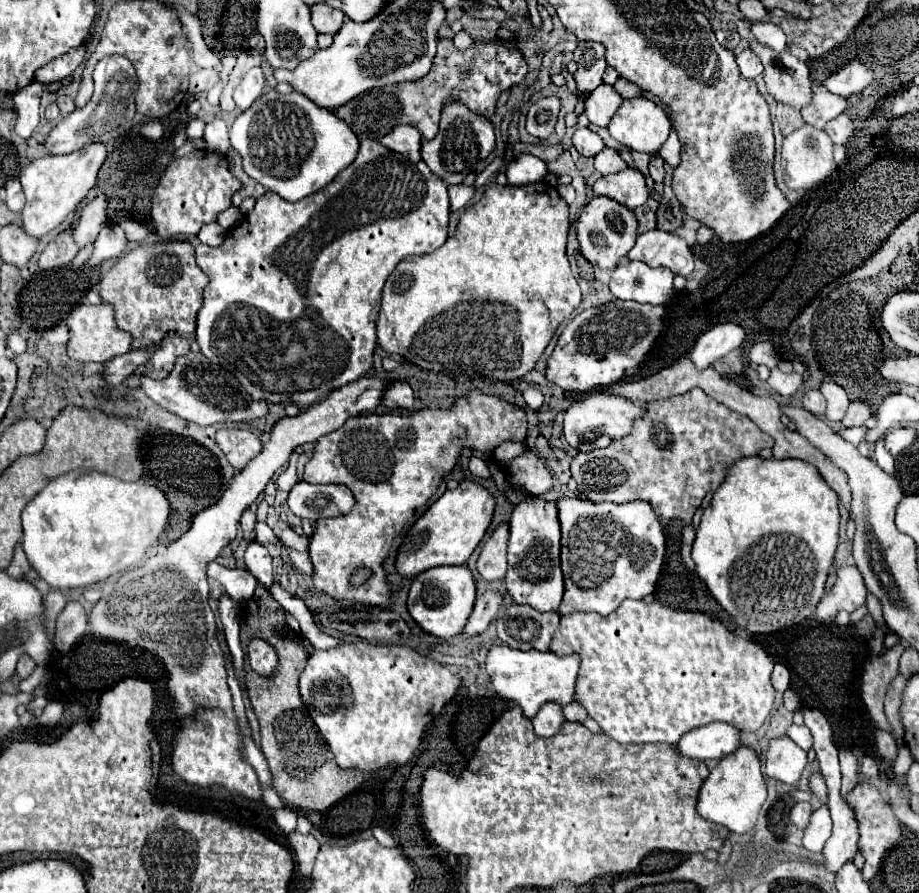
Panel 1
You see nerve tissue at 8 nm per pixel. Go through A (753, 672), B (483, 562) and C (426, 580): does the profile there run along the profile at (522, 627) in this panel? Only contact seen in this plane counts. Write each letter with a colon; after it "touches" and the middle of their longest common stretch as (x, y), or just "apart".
A: touches (554, 632)
B: apart
C: apart

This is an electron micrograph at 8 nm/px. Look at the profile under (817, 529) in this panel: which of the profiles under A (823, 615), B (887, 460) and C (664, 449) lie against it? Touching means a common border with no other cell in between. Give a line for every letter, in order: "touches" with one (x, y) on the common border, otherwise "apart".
A: touches (818, 603)
B: apart
C: touches (730, 466)

